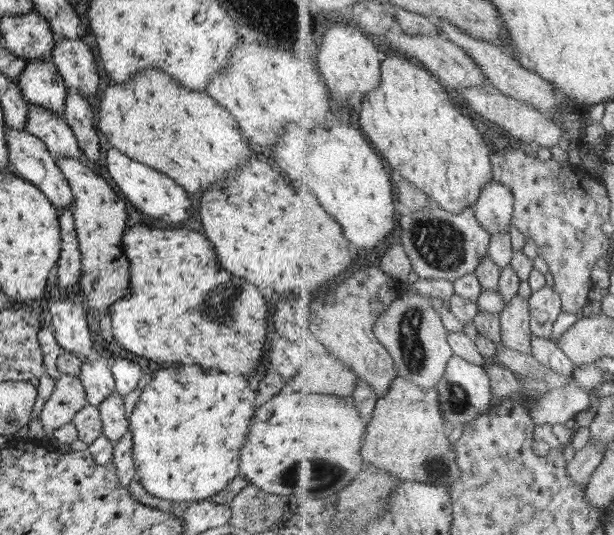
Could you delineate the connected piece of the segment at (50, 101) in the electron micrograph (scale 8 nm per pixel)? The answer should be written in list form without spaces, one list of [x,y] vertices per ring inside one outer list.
[[[51,60],[27,62],[19,73],[17,85],[28,103],[62,116],[67,88]]]

